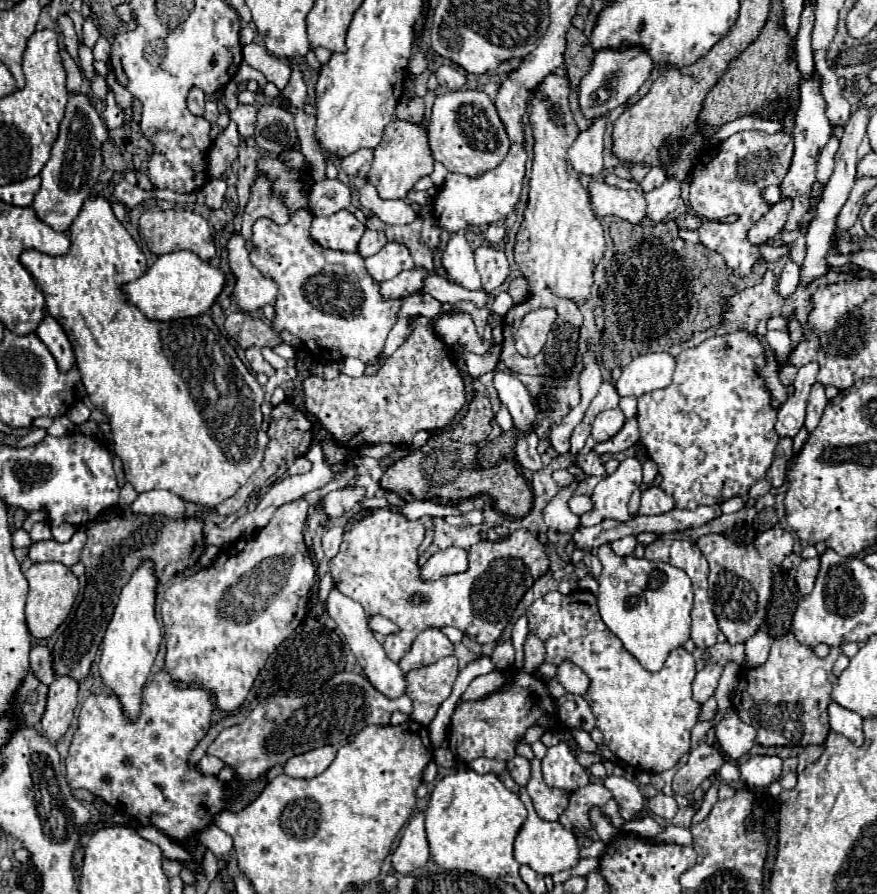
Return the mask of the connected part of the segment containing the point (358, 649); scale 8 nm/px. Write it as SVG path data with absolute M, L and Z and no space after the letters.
M333 587L331 593L329 593L329 599L327 599L327 603L325 603L325 609L327 609L329 617L337 623L337 627L343 631L343 635L345 635L345 639L347 639L353 655L355 655L355 659L357 659L359 665L363 667L363 673L365 673L365 677L369 679L369 683L371 683L379 693L383 693L383 695L389 697L389 699L401 697L401 695L405 693L405 675L403 675L403 671L399 669L397 663L393 663L391 659L387 659L383 647L381 647L381 645L377 643L377 639L373 637L373 631L371 631L369 625L367 625L367 617L365 617L363 607L361 607L357 601L349 599L347 595L343 595L341 591L337 591L337 589Z

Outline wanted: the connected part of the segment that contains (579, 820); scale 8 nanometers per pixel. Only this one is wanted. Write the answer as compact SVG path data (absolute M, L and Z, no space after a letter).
M589 783L583 789L569 793L569 807L559 817L559 823L565 829L573 831L577 837L585 837L587 831L593 829L589 811L595 807L603 809L609 799L611 799L611 791L605 789L605 785Z

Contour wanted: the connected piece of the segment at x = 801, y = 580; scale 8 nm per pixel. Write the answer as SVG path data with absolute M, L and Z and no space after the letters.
M803 559L801 565L797 567L797 587L803 595L811 593L813 585L815 585L815 577L819 571L819 559Z

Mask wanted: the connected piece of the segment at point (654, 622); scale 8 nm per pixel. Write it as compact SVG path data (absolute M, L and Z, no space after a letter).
M609 543L599 547L597 557L603 565L597 593L597 607L603 623L647 671L659 671L667 655L673 649L683 647L691 637L691 579L683 569L669 563L655 563L633 555L619 557Z

